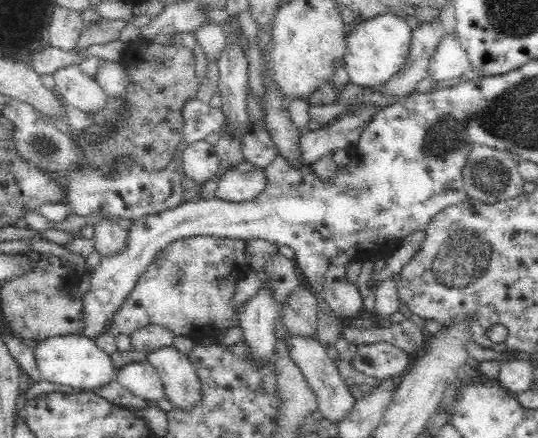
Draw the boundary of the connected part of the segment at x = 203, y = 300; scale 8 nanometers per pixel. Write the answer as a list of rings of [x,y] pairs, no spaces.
[[[202,235],[171,242],[157,254],[133,291],[111,318],[105,332],[117,336],[129,334],[147,325],[164,326],[176,336],[195,332],[225,330],[238,326],[237,309],[231,305],[235,284],[251,270],[245,259],[246,242]]]

